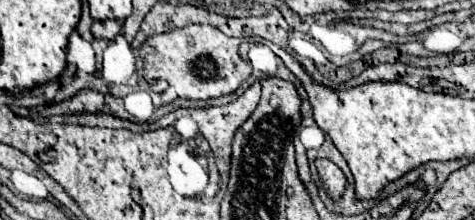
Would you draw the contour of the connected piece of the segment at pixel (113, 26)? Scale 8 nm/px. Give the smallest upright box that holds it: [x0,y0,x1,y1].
[91,19,122,40]

